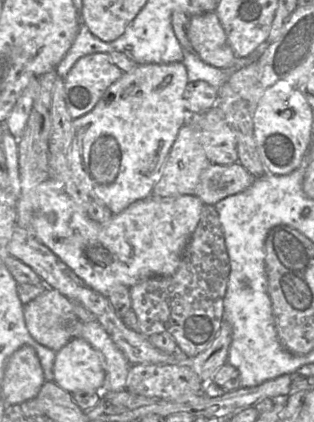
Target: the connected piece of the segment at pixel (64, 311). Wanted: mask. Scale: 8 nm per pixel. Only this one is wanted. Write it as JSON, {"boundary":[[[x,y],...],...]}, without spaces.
{"boundary":[[[47,287],[43,293],[24,305],[24,319],[32,338],[55,352],[78,336],[78,317],[73,302],[54,288]]]}

